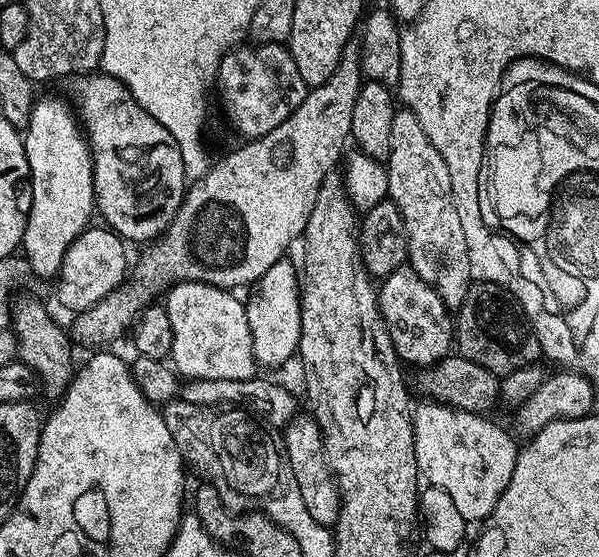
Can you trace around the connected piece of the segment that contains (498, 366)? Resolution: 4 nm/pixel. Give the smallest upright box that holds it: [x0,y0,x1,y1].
[453,281,540,375]

